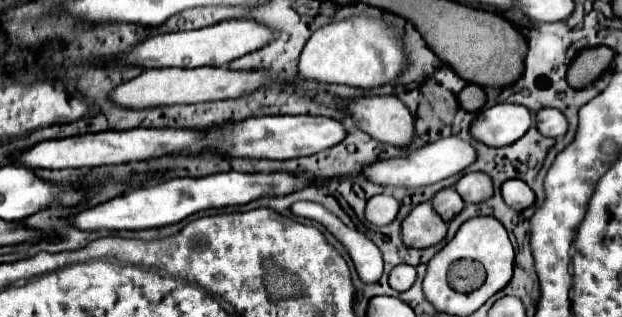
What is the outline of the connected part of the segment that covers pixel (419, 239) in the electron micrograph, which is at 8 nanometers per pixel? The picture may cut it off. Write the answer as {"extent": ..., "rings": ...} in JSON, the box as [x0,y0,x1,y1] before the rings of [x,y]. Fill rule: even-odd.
{"extent":[402,202,446,248],"rings":[[[430,202],[418,204],[402,224],[402,240],[408,248],[428,248],[446,236],[444,220],[434,212]]]}

